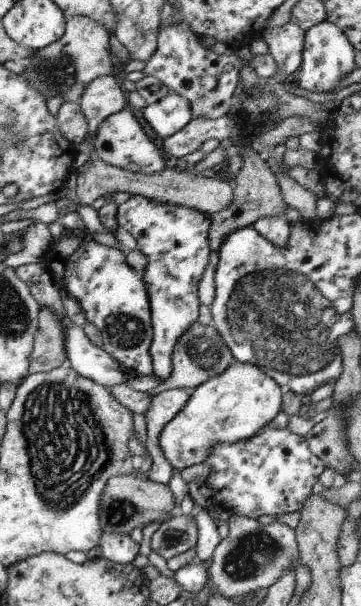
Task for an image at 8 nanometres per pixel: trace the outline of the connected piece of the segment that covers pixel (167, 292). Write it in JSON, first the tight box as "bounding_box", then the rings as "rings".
{"bounding_box":[116,195,211,382],"rings":[[[131,195],[127,201],[117,206],[116,225],[135,239],[136,249],[143,253],[147,260],[147,265],[142,271],[144,274],[142,280],[147,288],[152,327],[152,340],[148,352],[152,363],[152,375],[161,382],[171,373],[171,354],[177,338],[198,318],[200,305],[197,293],[198,281],[211,253],[207,239],[209,224],[209,216],[196,209],[156,202],[143,196]]]}

